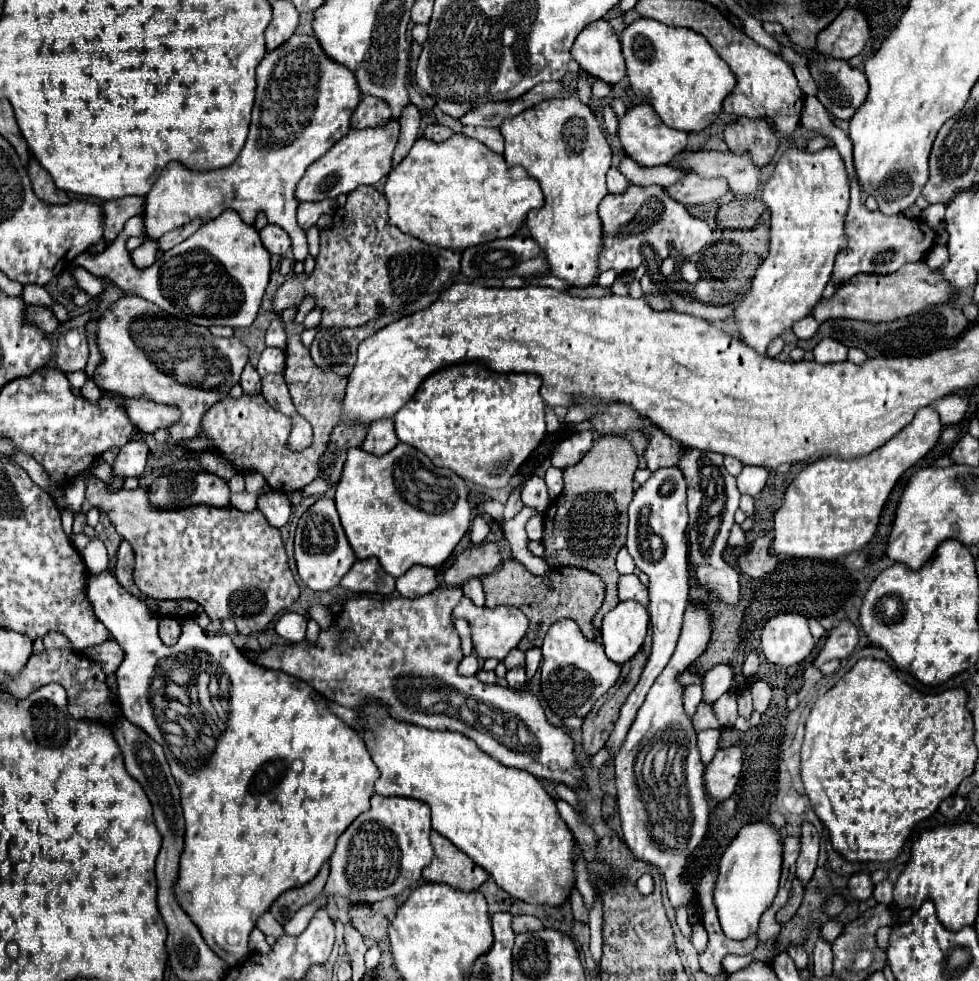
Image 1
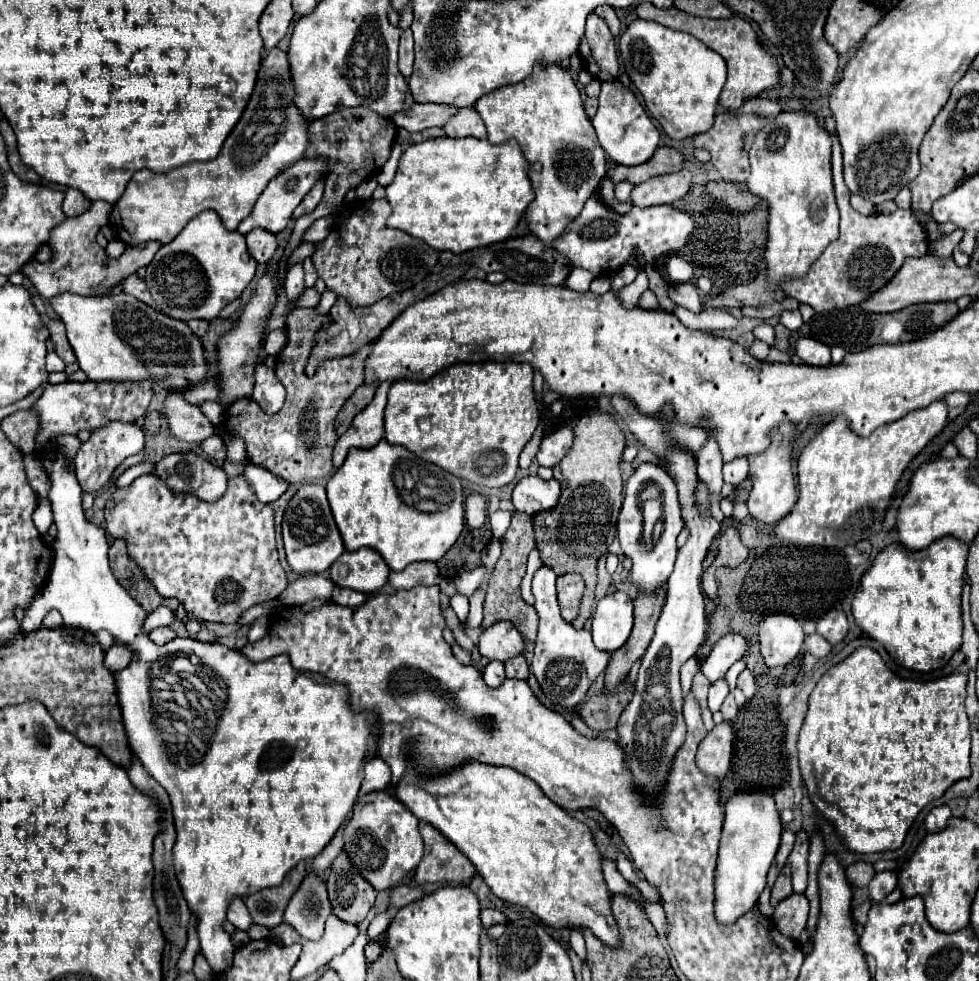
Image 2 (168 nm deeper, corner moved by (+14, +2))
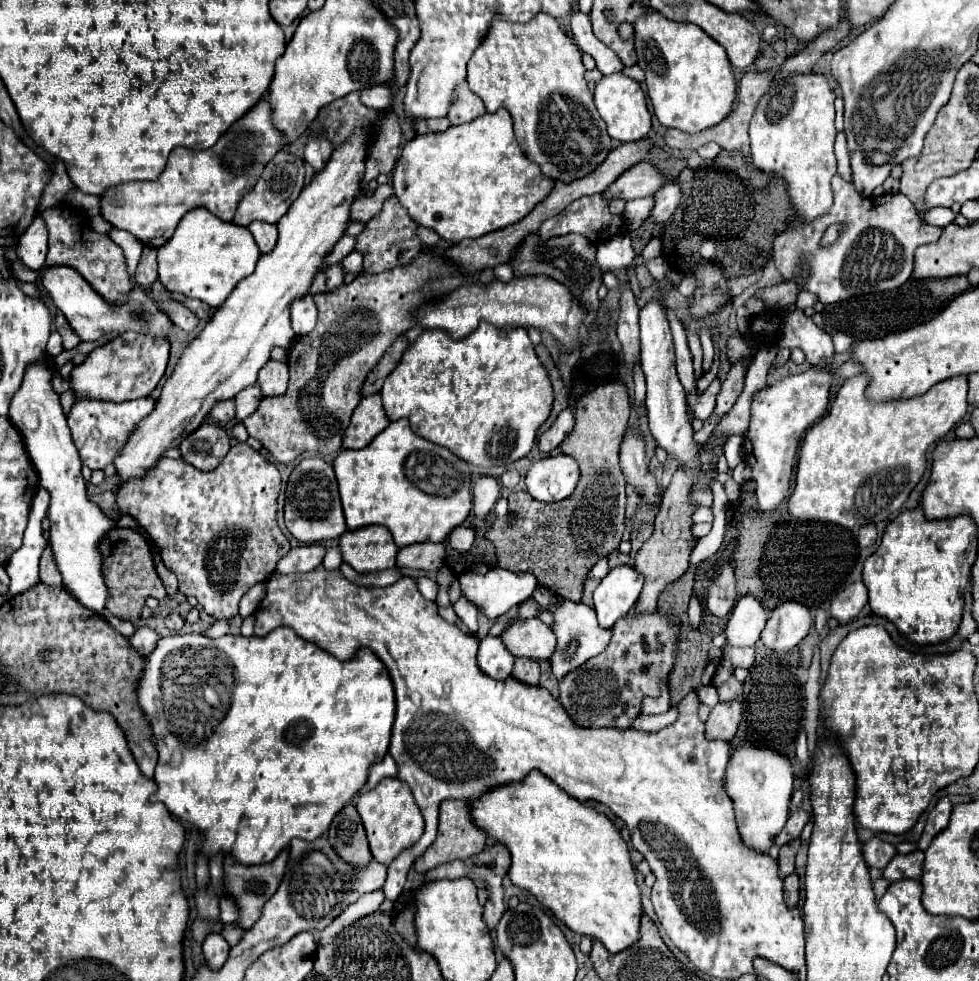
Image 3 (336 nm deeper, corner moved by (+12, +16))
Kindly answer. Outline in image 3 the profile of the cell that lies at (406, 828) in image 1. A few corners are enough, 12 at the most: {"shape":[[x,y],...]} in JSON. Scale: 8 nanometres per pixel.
{"shape":[[399,778],[357,798],[371,854],[389,866],[425,820]]}

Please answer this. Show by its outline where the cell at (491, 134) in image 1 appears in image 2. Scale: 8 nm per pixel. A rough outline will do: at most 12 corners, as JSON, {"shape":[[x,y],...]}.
{"shape":[[473,108],[459,110],[443,128],[449,138],[487,138]]}

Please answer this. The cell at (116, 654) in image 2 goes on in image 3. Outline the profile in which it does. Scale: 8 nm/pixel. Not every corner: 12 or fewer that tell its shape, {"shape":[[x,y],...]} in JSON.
{"shape":[[137,628],[129,646],[145,656],[155,648],[159,634],[151,628]]}

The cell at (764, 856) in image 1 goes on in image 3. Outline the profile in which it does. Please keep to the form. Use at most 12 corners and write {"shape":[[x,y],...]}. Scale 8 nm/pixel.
{"shape":[[745,744],[725,788],[743,844],[773,846],[789,816],[791,762]]}

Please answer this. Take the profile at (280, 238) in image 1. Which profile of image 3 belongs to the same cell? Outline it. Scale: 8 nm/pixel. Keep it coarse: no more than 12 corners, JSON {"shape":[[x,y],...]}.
{"shape":[[253,222],[253,234],[261,254],[277,244],[277,226]]}

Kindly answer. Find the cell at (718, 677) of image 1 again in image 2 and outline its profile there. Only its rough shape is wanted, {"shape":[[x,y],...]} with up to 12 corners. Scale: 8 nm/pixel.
{"shape":[[739,632],[725,634],[703,660],[701,672],[717,682],[747,654]]}

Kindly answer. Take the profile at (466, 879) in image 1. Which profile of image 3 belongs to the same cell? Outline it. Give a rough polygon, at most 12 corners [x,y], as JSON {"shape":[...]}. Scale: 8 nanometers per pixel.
{"shape":[[443,800],[439,834],[413,864],[427,872],[479,854],[487,836],[465,800]]}

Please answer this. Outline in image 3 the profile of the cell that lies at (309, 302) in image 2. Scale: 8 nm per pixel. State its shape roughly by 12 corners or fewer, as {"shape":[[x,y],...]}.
{"shape":[[339,264],[325,268],[325,290],[335,290],[345,278]]}

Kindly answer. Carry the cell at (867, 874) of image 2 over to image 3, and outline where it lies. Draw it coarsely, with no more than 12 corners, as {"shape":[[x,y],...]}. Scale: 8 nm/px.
{"shape":[[879,838],[863,844],[871,868],[885,868],[897,854],[895,846]]}

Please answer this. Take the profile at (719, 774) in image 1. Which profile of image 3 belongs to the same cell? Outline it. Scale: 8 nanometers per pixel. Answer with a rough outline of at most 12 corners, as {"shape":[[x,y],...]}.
{"shape":[[719,702],[707,718],[707,740],[731,740],[741,702]]}

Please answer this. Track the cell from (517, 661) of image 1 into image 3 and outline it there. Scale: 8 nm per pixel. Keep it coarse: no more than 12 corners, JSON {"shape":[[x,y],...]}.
{"shape":[[515,658],[513,678],[525,684],[539,682],[539,664]]}

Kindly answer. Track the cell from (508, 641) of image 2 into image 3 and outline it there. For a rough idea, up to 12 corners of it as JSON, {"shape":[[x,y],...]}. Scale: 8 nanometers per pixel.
{"shape":[[537,618],[511,620],[501,640],[513,656],[547,660],[555,634]]}

